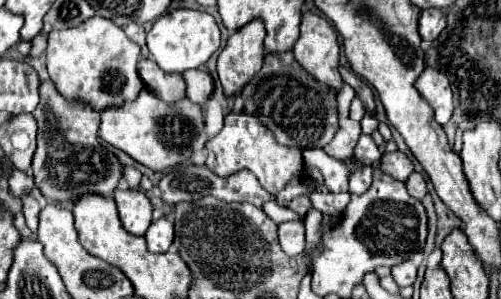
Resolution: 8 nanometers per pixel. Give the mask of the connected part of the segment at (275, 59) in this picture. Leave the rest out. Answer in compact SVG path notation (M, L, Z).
M293 53L267 55L261 71L249 85L245 85L241 97L245 101L245 113L261 119L261 123L271 129L275 139L289 147L325 147L339 129L337 93L329 91L327 85L315 81L315 77L301 69Z

